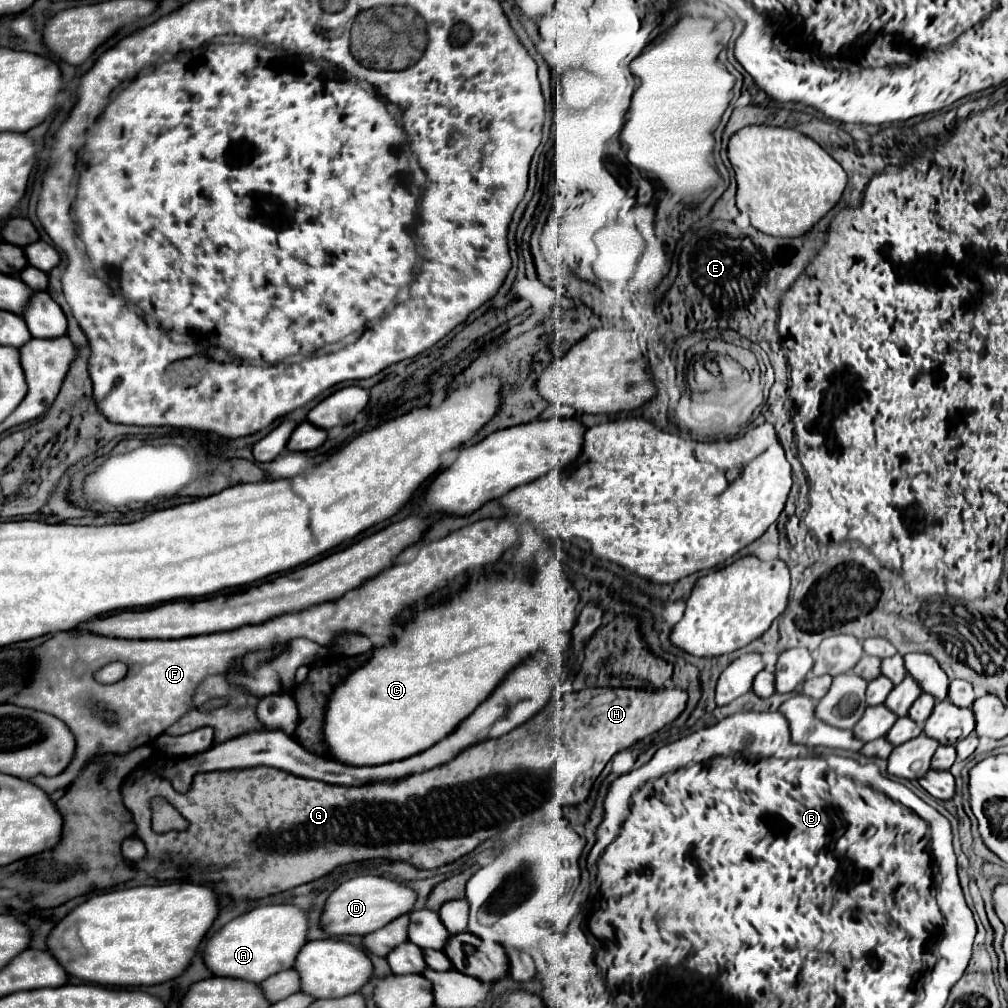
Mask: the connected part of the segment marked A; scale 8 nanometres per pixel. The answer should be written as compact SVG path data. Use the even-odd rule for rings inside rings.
M261 905L235 917L207 941L205 963L213 975L241 977L253 983L261 983L267 977L295 965L299 949L303 949L307 943L307 931L309 919L297 905Z

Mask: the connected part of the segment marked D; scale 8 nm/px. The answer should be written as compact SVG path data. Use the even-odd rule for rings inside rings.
M359 875L341 883L329 895L325 911L321 915L321 927L327 935L333 935L333 937L367 935L391 923L395 917L411 913L415 901L417 901L417 893L403 883L397 883L389 877L379 877L379 875Z

